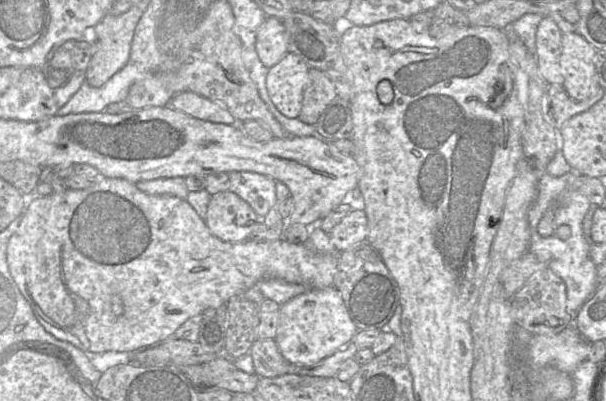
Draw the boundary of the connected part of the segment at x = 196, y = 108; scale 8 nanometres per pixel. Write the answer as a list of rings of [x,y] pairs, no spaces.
[[[190,91],[176,94],[169,105],[200,120],[226,125],[237,124],[235,118],[222,105]]]

